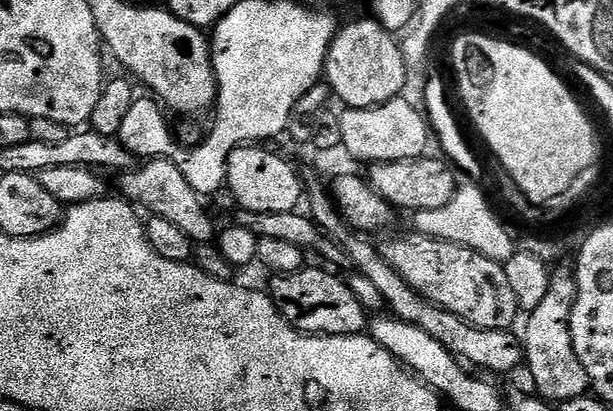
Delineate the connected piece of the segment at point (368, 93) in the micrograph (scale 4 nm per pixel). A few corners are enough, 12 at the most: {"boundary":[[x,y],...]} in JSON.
{"boundary":[[379,22],[341,25],[323,77],[345,107],[401,97],[409,63]]}

